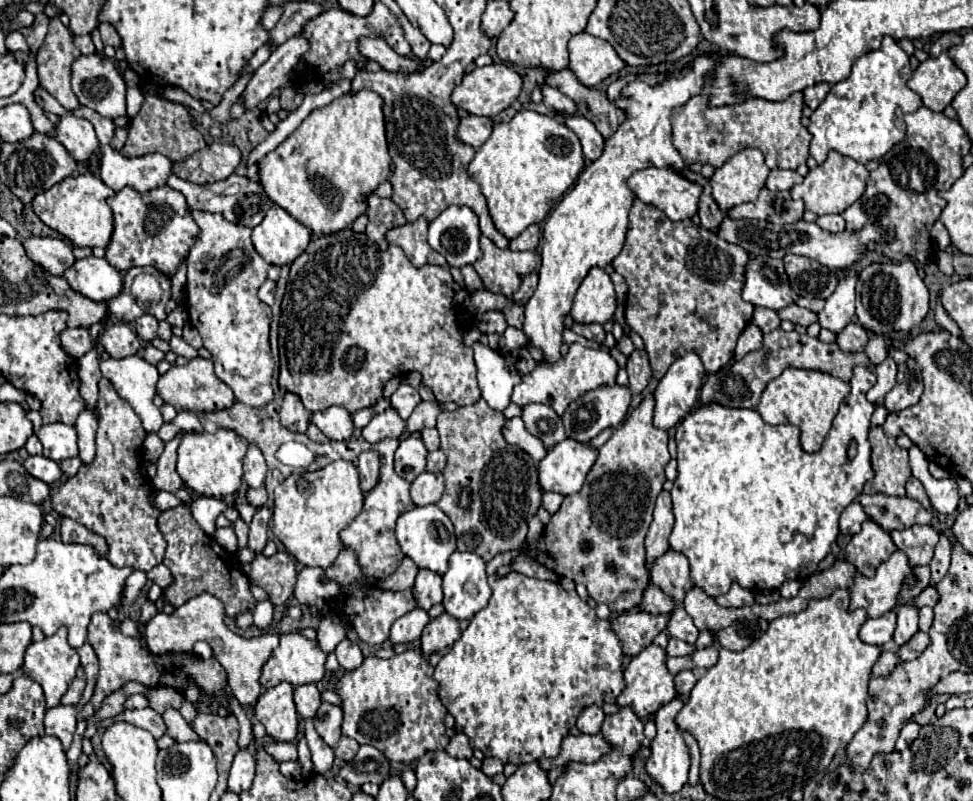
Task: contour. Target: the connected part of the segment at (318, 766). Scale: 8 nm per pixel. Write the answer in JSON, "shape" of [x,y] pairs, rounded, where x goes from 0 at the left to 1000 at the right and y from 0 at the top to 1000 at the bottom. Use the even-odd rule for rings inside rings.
{"shape":[[[317,896],[312,901],[312,909],[314,909],[314,921],[317,921],[317,931],[319,931],[319,939],[321,939],[321,954],[323,954],[323,966],[335,966],[339,959],[341,959],[341,951],[343,951],[343,936],[339,931],[333,929],[333,924],[325,916],[323,911],[323,899]]]}

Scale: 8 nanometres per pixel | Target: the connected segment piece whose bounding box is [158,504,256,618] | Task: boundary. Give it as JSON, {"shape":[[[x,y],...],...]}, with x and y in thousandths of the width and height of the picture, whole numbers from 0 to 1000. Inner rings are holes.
{"shape":[[[189,629],[166,639],[162,644],[162,662],[169,667],[173,677],[166,704],[173,707],[177,717],[177,727],[169,734],[169,752],[183,759],[193,747],[197,747],[197,742],[216,739],[230,752],[232,769],[236,772],[261,762],[263,749],[257,739],[257,724],[251,717],[245,694],[228,684],[228,697],[226,697],[226,679],[203,657],[203,652],[197,647],[195,637]]]}

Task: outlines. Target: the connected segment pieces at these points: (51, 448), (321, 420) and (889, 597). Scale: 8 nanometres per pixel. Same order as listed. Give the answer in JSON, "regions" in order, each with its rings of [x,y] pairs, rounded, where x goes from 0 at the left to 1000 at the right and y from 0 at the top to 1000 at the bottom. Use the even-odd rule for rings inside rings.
{"regions":[[[[55,527],[45,529],[39,537],[39,547],[45,557],[45,569],[58,577],[64,577],[68,572],[80,569],[80,542],[76,532]]],[[[339,507],[331,514],[321,514],[319,527],[325,529],[341,549],[358,549],[364,537],[362,519],[351,507]]],[[[919,689],[906,709],[900,709],[896,722],[886,717],[878,719],[878,729],[874,734],[874,762],[888,759],[894,772],[904,772],[909,764],[917,762],[925,734],[929,729],[937,729],[937,709],[931,704],[929,689]]]]}

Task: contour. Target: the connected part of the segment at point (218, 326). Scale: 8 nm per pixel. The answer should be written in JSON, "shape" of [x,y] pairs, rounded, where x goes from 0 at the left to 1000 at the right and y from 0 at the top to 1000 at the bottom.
{"shape":[[[199,265],[197,270],[206,285],[206,295],[201,305],[195,310],[195,317],[191,322],[193,332],[193,397],[195,404],[206,414],[210,424],[210,434],[216,437],[218,452],[220,452],[220,467],[238,484],[243,502],[253,504],[255,509],[271,509],[275,502],[280,502],[282,489],[277,482],[280,464],[282,464],[282,447],[277,439],[277,402],[280,402],[280,387],[265,372],[265,360],[271,355],[277,330],[269,325],[269,320],[261,312],[257,302],[259,287],[253,282],[236,280],[230,275],[230,270],[214,267],[214,265]]]}

